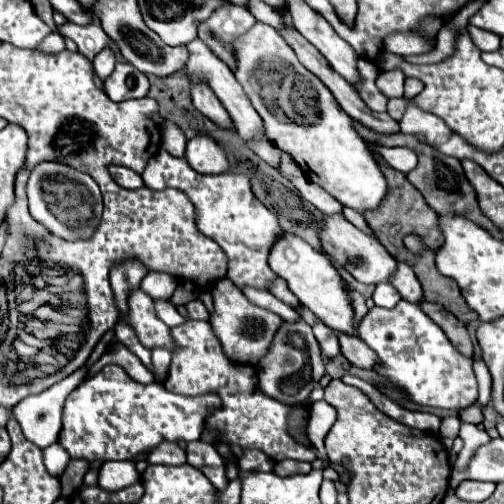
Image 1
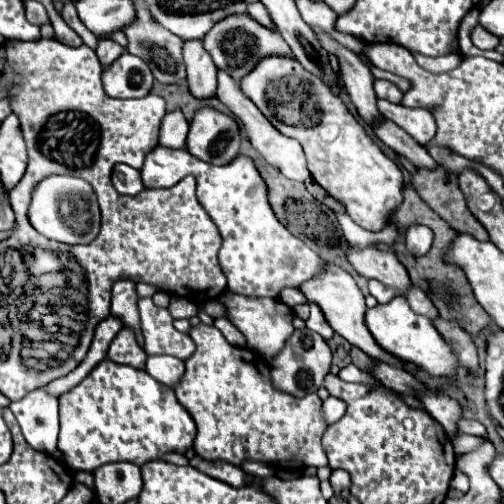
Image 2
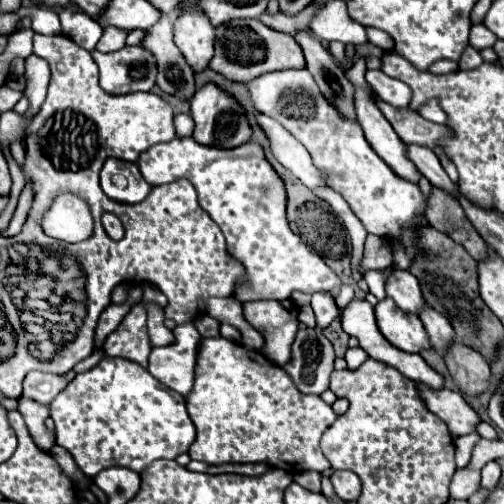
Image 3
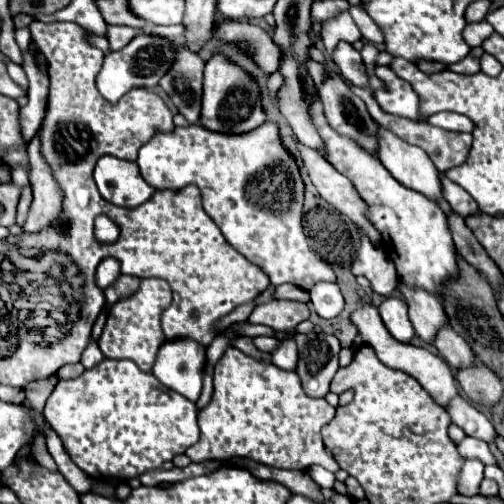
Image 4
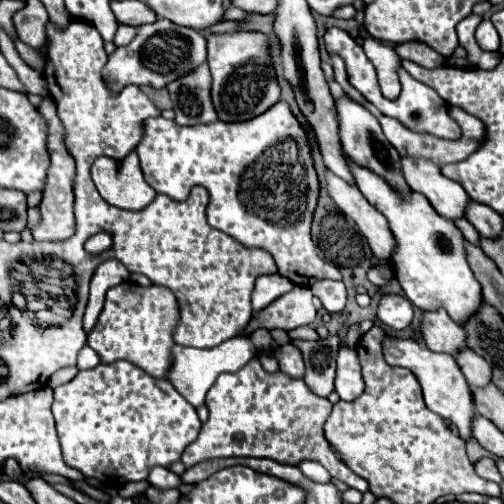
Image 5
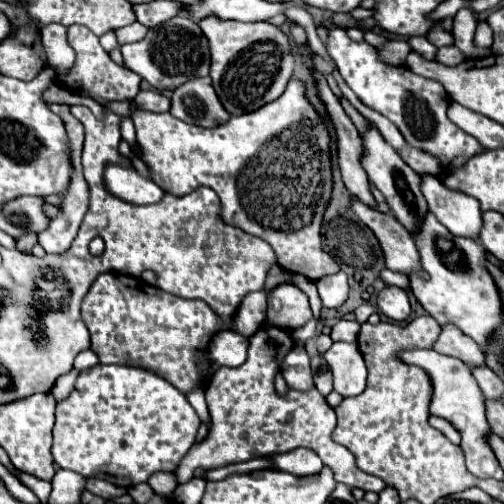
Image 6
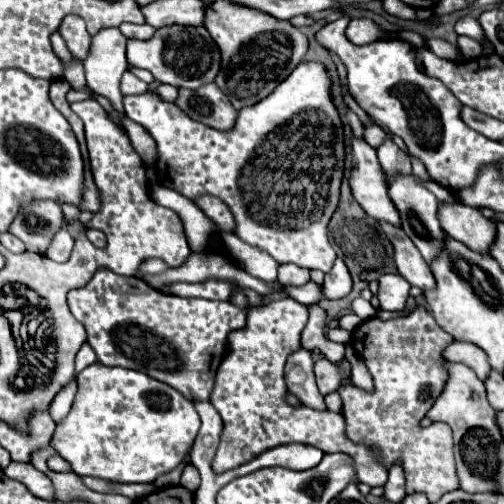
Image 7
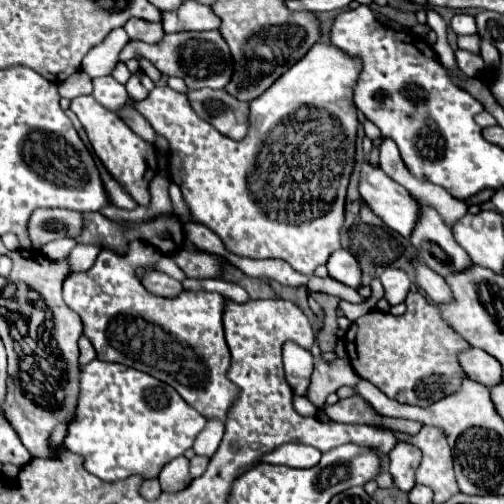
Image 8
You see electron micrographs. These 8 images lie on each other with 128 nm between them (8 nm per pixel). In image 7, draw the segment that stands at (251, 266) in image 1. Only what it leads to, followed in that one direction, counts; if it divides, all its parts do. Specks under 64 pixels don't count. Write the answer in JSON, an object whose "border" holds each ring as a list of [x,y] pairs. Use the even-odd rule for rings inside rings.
{"border":[[[300,62],[294,68],[294,72],[284,82],[280,82],[276,86],[272,96],[266,96],[260,104],[254,104],[254,106],[248,106],[248,108],[240,110],[236,126],[228,132],[220,132],[220,130],[208,128],[200,122],[194,122],[190,116],[186,116],[186,112],[176,108],[176,102],[166,102],[154,92],[144,92],[140,96],[124,96],[124,110],[126,110],[128,118],[142,124],[154,136],[154,140],[158,144],[158,166],[156,166],[156,170],[158,170],[160,184],[176,188],[180,194],[184,194],[191,200],[196,200],[203,195],[220,198],[230,208],[230,212],[234,216],[234,222],[236,222],[234,234],[240,240],[244,240],[246,244],[250,244],[254,248],[260,248],[266,254],[270,254],[278,264],[296,264],[300,268],[308,268],[308,270],[318,268],[322,272],[328,272],[332,268],[334,260],[336,260],[336,250],[334,250],[334,246],[330,244],[330,238],[328,238],[328,220],[332,218],[332,212],[336,212],[336,204],[340,200],[340,182],[342,182],[342,176],[344,176],[344,158],[346,158],[346,154],[344,154],[344,128],[342,128],[342,120],[340,120],[338,108],[336,108],[334,98],[332,98],[332,86],[334,84],[332,84],[330,72],[322,62]]]}

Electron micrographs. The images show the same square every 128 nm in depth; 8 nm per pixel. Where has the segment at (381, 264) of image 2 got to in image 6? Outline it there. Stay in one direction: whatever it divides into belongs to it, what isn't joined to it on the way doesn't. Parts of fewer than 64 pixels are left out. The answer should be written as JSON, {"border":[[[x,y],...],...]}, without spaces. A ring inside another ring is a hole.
{"border":[[[446,324],[442,326],[440,338],[434,344],[434,350],[438,354],[446,354],[446,356],[454,356],[458,360],[462,360],[468,366],[484,366],[484,352],[478,348],[478,344],[462,334],[456,326]]]}

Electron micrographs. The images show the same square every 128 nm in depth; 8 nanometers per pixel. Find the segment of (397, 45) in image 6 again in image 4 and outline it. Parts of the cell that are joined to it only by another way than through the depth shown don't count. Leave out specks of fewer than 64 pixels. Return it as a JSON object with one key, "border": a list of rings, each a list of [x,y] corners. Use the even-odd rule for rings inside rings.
{"border":[[[370,42],[362,48],[362,58],[365,66],[367,67],[369,85],[366,88],[358,88],[358,86],[350,84],[352,92],[356,92],[356,96],[360,96],[360,98],[364,100],[364,104],[366,104],[366,108],[368,108],[370,116],[372,116],[372,118],[374,118],[380,126],[388,128],[392,134],[396,134],[398,138],[402,138],[404,142],[408,142],[408,144],[412,144],[412,146],[422,148],[422,150],[430,156],[430,160],[436,164],[436,168],[438,168],[440,172],[444,172],[444,170],[448,170],[448,168],[459,166],[465,162],[473,141],[471,133],[446,132],[446,130],[440,130],[440,128],[436,128],[436,126],[422,124],[422,122],[414,122],[414,120],[400,118],[400,116],[394,116],[394,114],[386,114],[386,112],[382,112],[382,110],[380,110],[380,106],[378,106],[378,104],[376,104],[376,100],[374,100],[375,90],[384,87],[384,83],[375,75],[375,69],[377,66],[374,63],[376,58],[378,58],[378,54],[380,54],[380,50],[378,50],[376,46],[372,46]]]}

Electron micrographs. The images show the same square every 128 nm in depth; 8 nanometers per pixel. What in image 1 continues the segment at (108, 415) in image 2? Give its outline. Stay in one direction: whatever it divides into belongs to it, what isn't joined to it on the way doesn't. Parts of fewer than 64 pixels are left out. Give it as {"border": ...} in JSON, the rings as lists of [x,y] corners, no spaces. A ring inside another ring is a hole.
{"border":[[[112,364],[70,392],[62,412],[58,442],[74,460],[134,460],[140,454],[150,454],[162,442],[198,440],[206,414],[218,404],[220,398],[214,394],[188,398],[168,392],[162,382],[140,384],[132,380],[124,368]]]}

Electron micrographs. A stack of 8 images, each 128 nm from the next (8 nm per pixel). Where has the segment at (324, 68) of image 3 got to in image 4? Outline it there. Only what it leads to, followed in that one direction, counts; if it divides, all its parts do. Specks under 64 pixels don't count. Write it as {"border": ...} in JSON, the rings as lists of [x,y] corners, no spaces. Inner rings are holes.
{"border":[[[332,70],[330,78],[318,88],[318,94],[324,104],[324,116],[328,124],[340,132],[340,136],[356,140],[366,152],[378,156],[380,128],[368,114],[364,102],[338,78],[336,70]]]}

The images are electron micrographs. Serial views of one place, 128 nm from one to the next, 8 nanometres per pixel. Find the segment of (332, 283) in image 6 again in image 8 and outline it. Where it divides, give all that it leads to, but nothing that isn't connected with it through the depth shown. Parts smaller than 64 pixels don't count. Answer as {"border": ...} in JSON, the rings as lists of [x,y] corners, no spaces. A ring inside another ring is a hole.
{"border":[[[336,250],[330,260],[328,260],[328,274],[330,278],[352,286],[352,288],[360,288],[362,286],[362,272],[360,272],[360,264],[358,260],[348,252],[348,250]]]}

